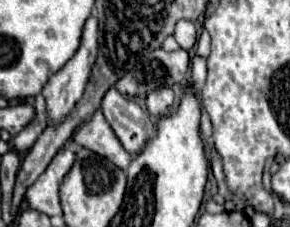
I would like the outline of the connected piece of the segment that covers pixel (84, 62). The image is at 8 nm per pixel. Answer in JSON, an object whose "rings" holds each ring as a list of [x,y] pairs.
{"rings":[[[89,16],[85,26],[83,26],[83,34],[81,34],[81,44],[75,52],[75,56],[59,70],[55,72],[55,76],[51,76],[51,80],[47,80],[47,84],[43,86],[43,96],[47,100],[47,112],[49,112],[49,122],[51,124],[57,124],[59,120],[63,120],[71,108],[75,106],[75,102],[83,96],[83,90],[85,90],[85,84],[89,80],[89,74],[91,74],[91,68],[95,64],[95,58],[97,58],[97,36],[99,36],[99,26],[97,26],[97,20],[95,16]]]}

